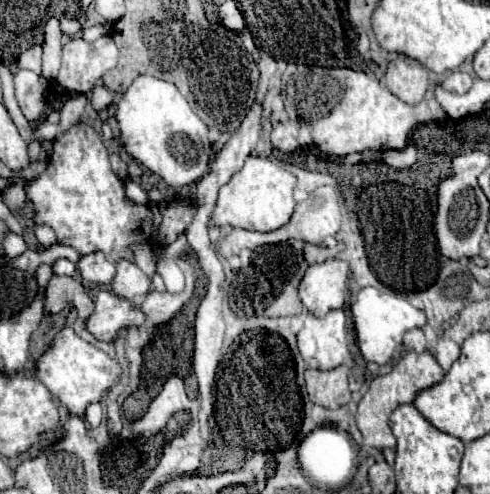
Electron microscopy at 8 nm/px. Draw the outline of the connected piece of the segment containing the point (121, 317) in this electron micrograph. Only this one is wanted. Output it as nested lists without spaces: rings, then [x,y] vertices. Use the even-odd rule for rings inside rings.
[[[99,291],[95,297],[95,313],[87,321],[87,329],[101,341],[115,341],[121,329],[141,327],[145,313],[131,301],[109,291]]]

